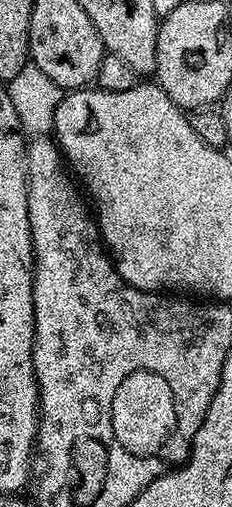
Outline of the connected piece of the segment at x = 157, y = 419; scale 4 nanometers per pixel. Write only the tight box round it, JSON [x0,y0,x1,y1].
[112,370,174,458]

